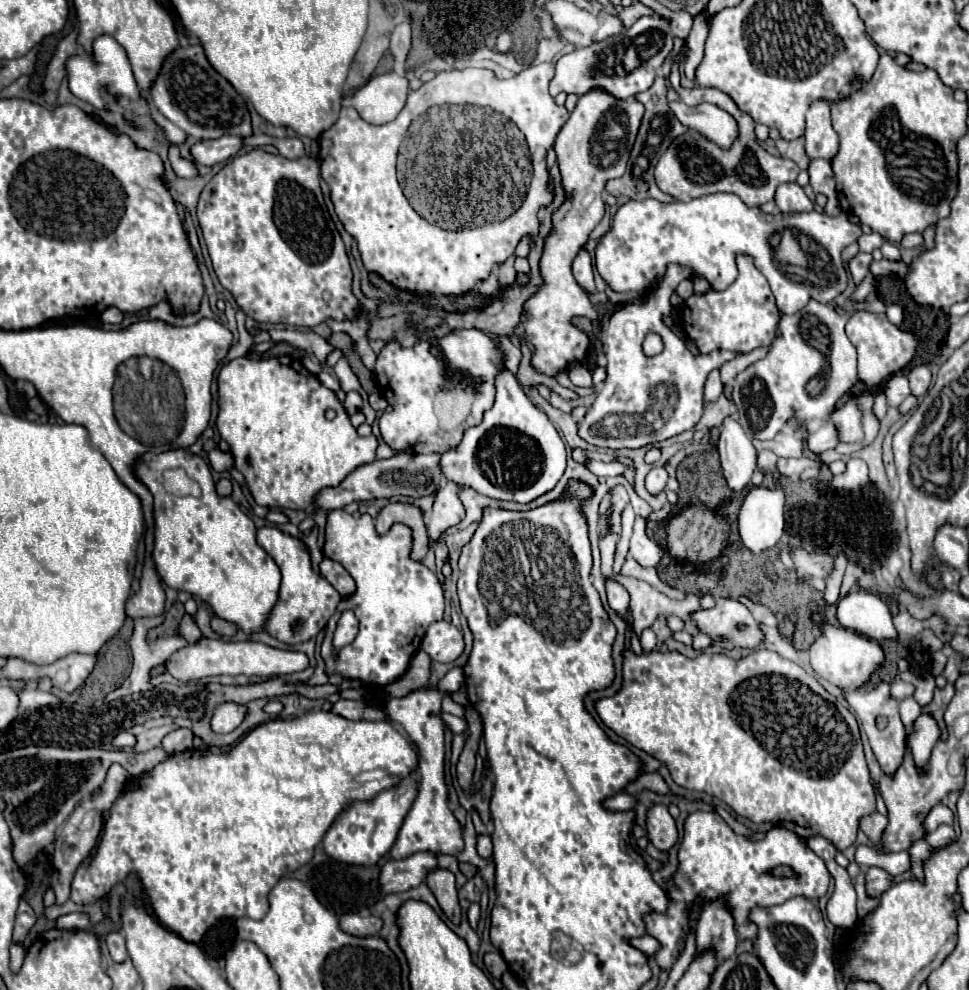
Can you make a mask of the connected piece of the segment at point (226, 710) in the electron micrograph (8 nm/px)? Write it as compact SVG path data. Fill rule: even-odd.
M224 703L224 705L218 705L214 709L214 717L212 717L212 729L216 733L230 733L234 731L242 719L246 715L246 709L242 705L236 705L236 703Z

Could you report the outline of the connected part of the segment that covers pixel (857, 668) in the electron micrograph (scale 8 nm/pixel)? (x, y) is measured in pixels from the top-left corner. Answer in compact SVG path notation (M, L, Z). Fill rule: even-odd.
M817 611L812 615L821 630L821 635L812 643L810 647L810 663L812 669L824 677L826 681L830 681L832 685L836 685L842 691L850 691L850 689L862 689L872 675L884 665L884 651L878 645L878 641L860 635L852 629L846 627L832 627L824 621L824 613Z

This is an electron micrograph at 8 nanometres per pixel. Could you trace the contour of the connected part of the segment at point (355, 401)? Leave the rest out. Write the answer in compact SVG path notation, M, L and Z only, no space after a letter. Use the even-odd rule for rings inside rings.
M355 391L348 392L343 402L344 408L346 409L346 412L349 416L352 416L357 411L359 411L362 404L363 400L361 396Z

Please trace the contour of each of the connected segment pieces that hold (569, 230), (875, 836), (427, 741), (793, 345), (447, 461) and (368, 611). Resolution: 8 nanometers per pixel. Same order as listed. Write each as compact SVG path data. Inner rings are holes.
M592 87L588 93L584 93L576 109L570 113L570 119L564 123L560 129L554 149L558 155L558 165L562 173L562 183L566 189L566 203L554 213L554 231L546 239L544 255L540 261L542 275L544 275L544 287L526 301L524 305L524 315L522 315L522 325L526 329L528 339L536 345L532 365L538 371L548 371L556 375L558 371L566 369L568 363L572 361L582 361L588 349L588 337L578 331L570 319L572 317L586 317L590 321L598 321L598 313L594 305L588 301L588 295L578 287L576 279L572 277L572 259L576 253L584 247L588 241L590 231L598 225L598 221L604 217L604 187L606 181L622 177L626 171L626 163L630 157L630 151L634 147L634 139L640 129L640 121L644 117L644 105L636 101L636 97L628 99L616 99L610 93L606 93L602 87ZM606 111L616 111L626 115L626 129L624 137L616 141L616 149L600 149L604 143L596 141L598 131L600 131L600 119L604 117Z
M872 813L868 817L862 817L862 821L860 821L860 829L868 835L868 839L874 843L874 847L878 851L884 851L882 833L884 833L886 825L888 825L888 819L884 815L880 815L880 813Z
M454 667L443 679L434 685L410 691L406 697L392 697L386 701L386 709L390 715L390 721L402 729L410 741L416 745L420 753L420 787L418 797L404 819L404 825L398 833L398 839L390 851L392 859L404 859L408 855L414 855L418 851L436 851L436 853L460 853L464 849L464 840L458 821L454 819L452 811L448 809L448 791L444 785L444 721L442 721L442 699L445 692L453 692L464 683L464 673L461 667Z
M810 301L802 311L796 315L782 315L778 327L782 331L782 337L774 339L772 349L768 355L742 373L738 373L732 401L738 409L738 421L744 429L744 433L752 439L774 439L780 429L792 419L828 419L832 413L836 401L844 397L850 387L858 381L856 377L856 347L850 343L850 339L844 333L844 325L848 321L848 315L838 315L832 305L820 305L818 301Z
M506 369L496 377L496 401L484 413L480 425L466 429L460 445L442 455L444 475L468 485L476 493L500 501L532 503L552 491L566 471L566 445L550 417L524 393L516 377Z
M332 509L328 511L328 523L326 523L326 543L324 543L324 557L338 561L356 581L356 593L340 601L332 619L326 625L326 637L322 643L322 657L326 661L326 673L342 673L344 677L350 679L362 679L368 681L370 685L388 685L388 681L394 681L408 669L408 661L412 655L420 649L422 637L426 633L426 627L432 621L442 621L444 615L444 595L438 577L422 563L416 563L410 559L410 547L412 547L412 537L410 529L406 525L394 525L386 535L378 535L374 529L374 519L370 515L362 515L359 519L346 513L344 509ZM346 610L354 611L354 615L360 621L360 631L356 639L342 647L338 653L334 653L332 647L332 635L336 629L336 621L340 619Z

